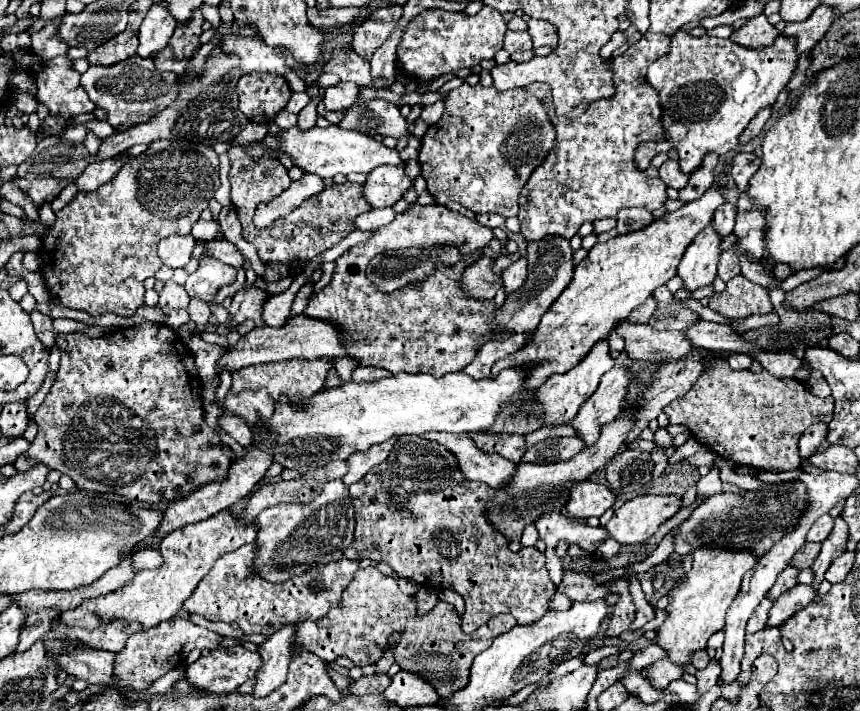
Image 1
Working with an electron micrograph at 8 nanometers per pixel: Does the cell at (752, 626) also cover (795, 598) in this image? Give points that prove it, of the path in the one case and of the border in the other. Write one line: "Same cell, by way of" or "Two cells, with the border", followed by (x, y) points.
Two cells, with the border (767, 627), (769, 610), (773, 607), (774, 601)

